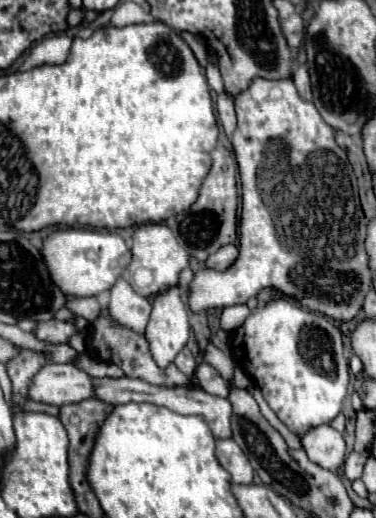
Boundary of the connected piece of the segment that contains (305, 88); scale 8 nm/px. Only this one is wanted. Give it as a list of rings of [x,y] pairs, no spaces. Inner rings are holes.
[[[299,65],[299,69],[293,73],[293,83],[295,83],[299,95],[301,95],[305,101],[311,101],[311,83],[309,83],[307,65]]]

